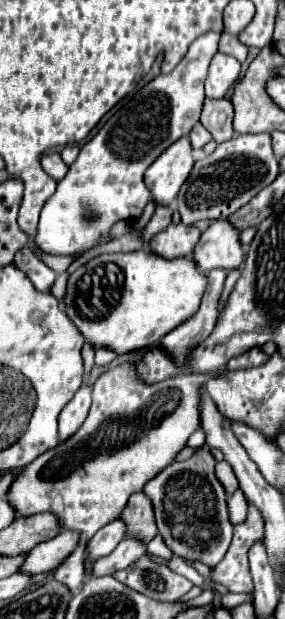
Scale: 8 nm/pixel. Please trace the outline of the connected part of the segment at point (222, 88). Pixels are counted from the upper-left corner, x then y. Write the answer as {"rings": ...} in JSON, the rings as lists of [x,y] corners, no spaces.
{"rings":[[[217,54],[211,62],[209,76],[205,81],[205,95],[207,98],[221,100],[227,96],[227,92],[235,86],[241,74],[241,64],[227,54]]]}

